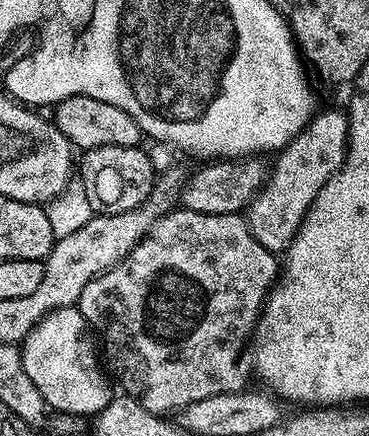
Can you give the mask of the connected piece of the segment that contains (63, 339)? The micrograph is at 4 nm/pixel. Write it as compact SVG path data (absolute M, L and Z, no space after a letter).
M68 307L54 309L42 317L21 343L25 373L33 379L37 390L54 412L74 413L77 417L90 418L98 415L112 399L112 382L105 369L103 374L103 369L99 366L100 354L97 352L96 342L93 337L91 342L90 336L92 334L88 323L78 307Z

